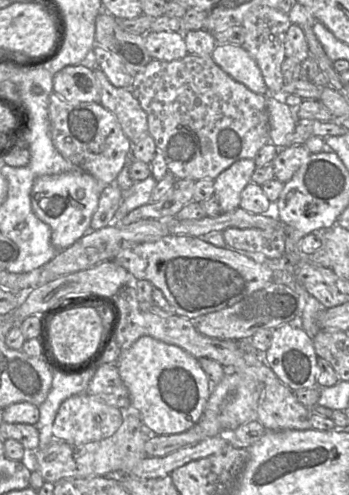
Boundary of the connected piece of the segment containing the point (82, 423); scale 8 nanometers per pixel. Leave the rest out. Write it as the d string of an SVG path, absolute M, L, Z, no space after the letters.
M87 393L71 396L63 401L52 426L52 436L58 441L82 445L112 436L123 422L125 412L108 406L103 400Z

